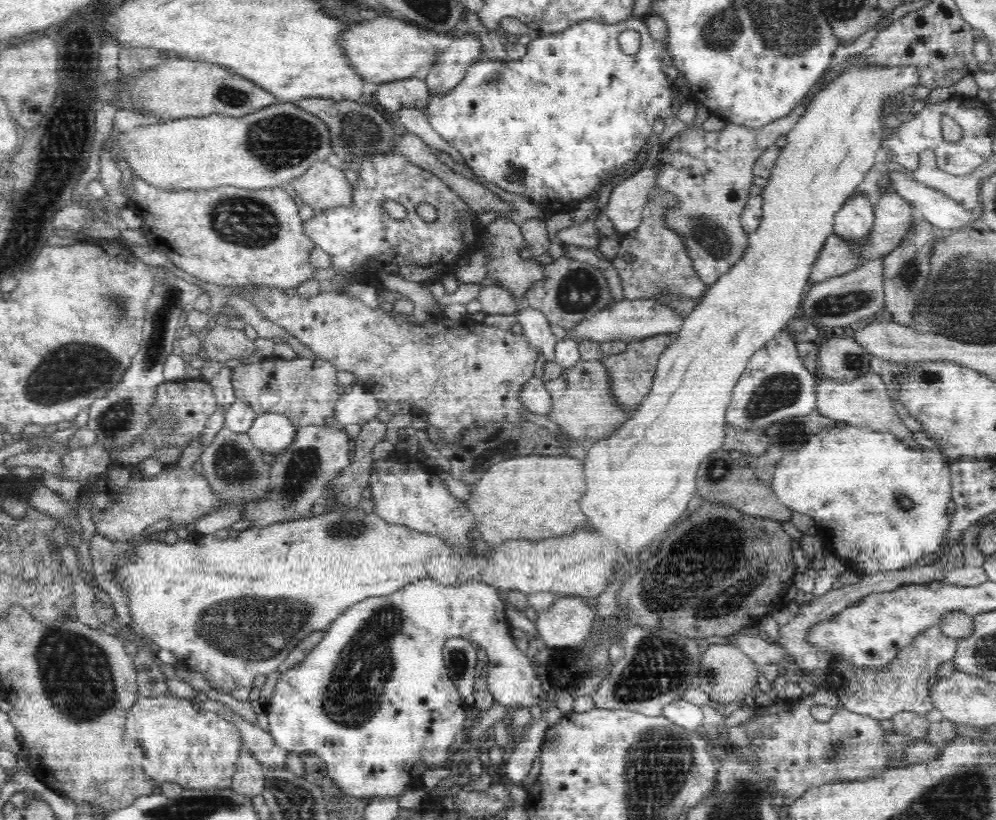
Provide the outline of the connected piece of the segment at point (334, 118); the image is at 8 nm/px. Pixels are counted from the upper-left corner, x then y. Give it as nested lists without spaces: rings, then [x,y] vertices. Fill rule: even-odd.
[[[303,99],[297,101],[295,105],[305,112],[314,114],[314,116],[317,116],[320,120],[322,120],[324,125],[329,126],[332,153],[336,154],[342,162],[350,161],[360,164],[364,162],[370,154],[386,154],[386,152],[394,152],[401,156],[398,152],[398,144],[399,140],[403,139],[404,134],[407,132],[406,128],[398,122],[398,119],[391,119],[388,115],[386,115],[379,107],[375,105],[375,103],[374,108],[378,108],[380,112],[378,112],[378,110],[374,110],[372,106],[366,106],[366,104],[356,104],[356,102],[348,101],[335,102],[333,99]]]

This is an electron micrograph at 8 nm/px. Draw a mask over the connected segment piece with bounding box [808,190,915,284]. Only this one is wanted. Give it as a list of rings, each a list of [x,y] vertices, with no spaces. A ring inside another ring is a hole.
[[[884,190],[878,204],[874,207],[875,219],[873,220],[873,227],[869,231],[869,236],[860,241],[852,241],[850,238],[836,234],[828,236],[808,281],[812,284],[819,283],[846,274],[848,271],[867,263],[868,260],[878,260],[878,258],[890,254],[914,230],[913,208],[911,202],[906,201],[900,193]]]

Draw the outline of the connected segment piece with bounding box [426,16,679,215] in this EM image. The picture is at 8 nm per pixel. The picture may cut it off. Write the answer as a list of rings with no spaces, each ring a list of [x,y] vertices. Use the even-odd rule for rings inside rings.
[[[636,17],[636,20],[623,20],[624,24],[614,26],[614,24],[580,24],[572,28],[572,32],[559,32],[560,36],[540,35],[528,43],[526,54],[522,59],[516,61],[487,61],[474,62],[468,68],[468,72],[462,82],[451,92],[442,97],[436,97],[429,100],[427,104],[428,120],[432,129],[454,147],[463,158],[463,162],[473,170],[479,177],[482,176],[486,181],[500,186],[506,192],[514,192],[520,196],[526,196],[530,201],[540,203],[540,208],[547,214],[564,213],[576,207],[585,199],[589,198],[594,192],[596,186],[602,178],[611,174],[611,172],[624,166],[629,160],[633,161],[642,146],[646,144],[648,136],[652,135],[654,123],[657,120],[663,120],[669,116],[676,115],[679,110],[673,110],[673,97],[676,91],[679,91],[674,81],[668,79],[663,72],[663,66],[666,62],[666,48],[662,49],[663,42],[658,42],[650,37],[646,27],[646,21],[642,17]],[[624,30],[636,30],[640,34],[641,44],[639,51],[634,55],[626,55],[620,51],[618,36]]]

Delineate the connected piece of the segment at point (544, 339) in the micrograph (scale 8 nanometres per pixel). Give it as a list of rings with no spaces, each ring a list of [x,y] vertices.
[[[523,307],[516,314],[522,326],[522,336],[527,337],[532,348],[538,349],[546,362],[555,361],[558,338],[550,331],[550,322],[540,310]]]

